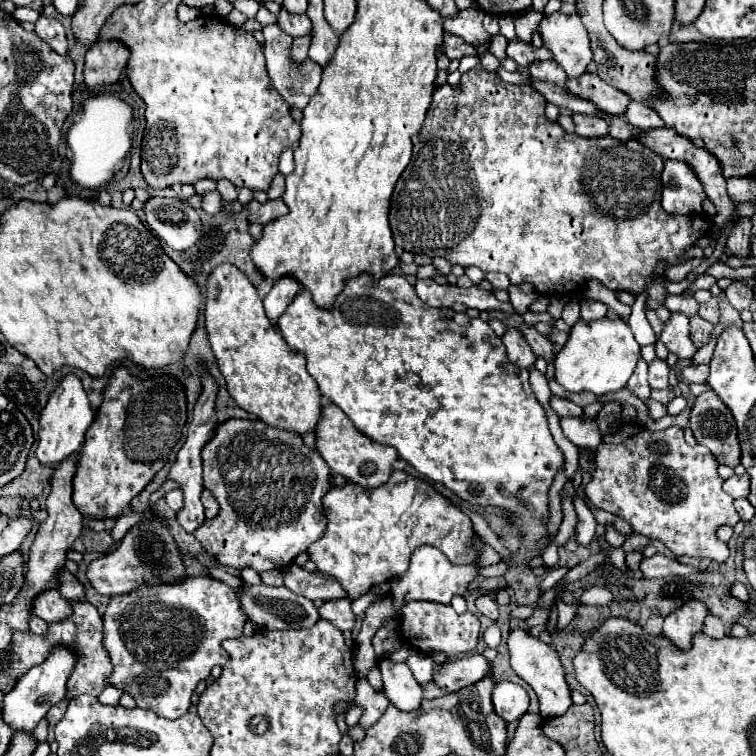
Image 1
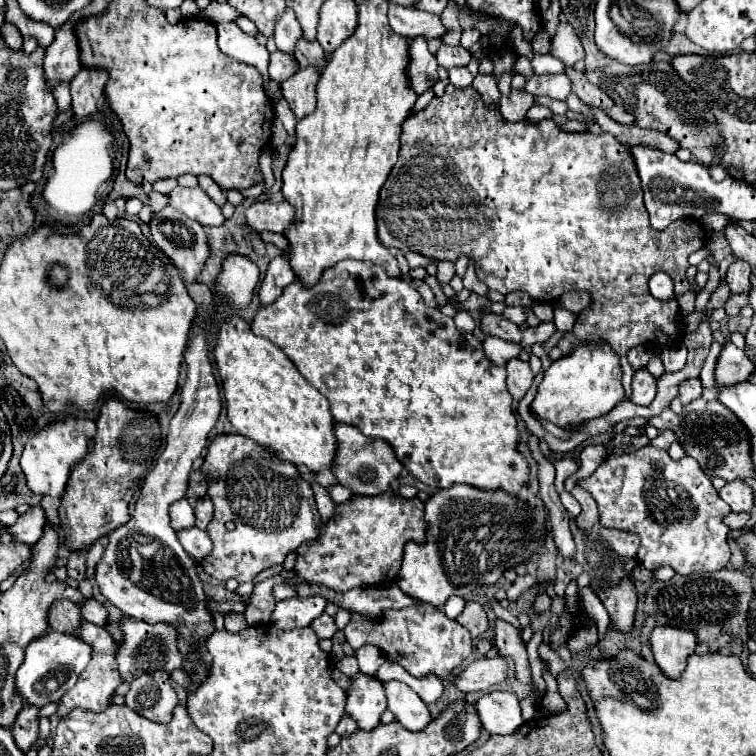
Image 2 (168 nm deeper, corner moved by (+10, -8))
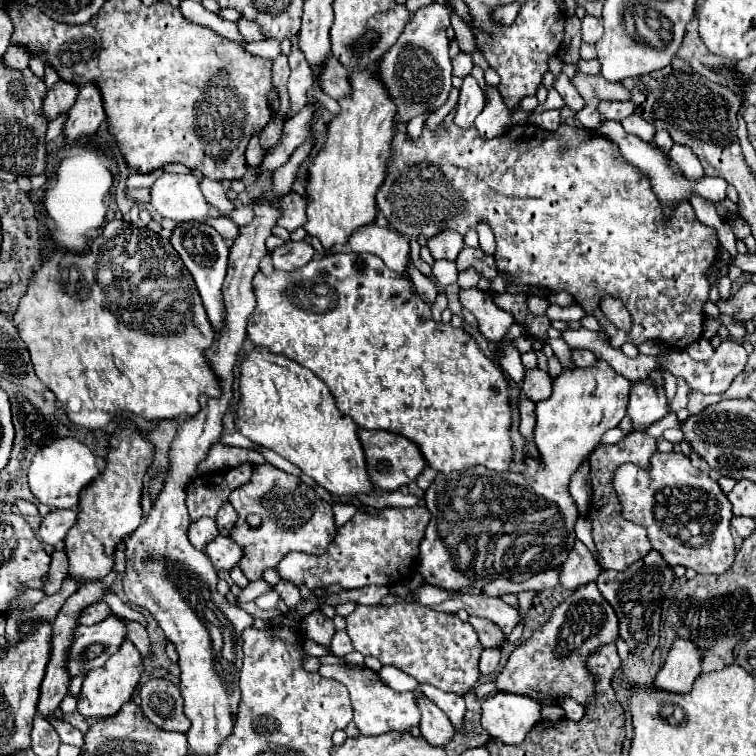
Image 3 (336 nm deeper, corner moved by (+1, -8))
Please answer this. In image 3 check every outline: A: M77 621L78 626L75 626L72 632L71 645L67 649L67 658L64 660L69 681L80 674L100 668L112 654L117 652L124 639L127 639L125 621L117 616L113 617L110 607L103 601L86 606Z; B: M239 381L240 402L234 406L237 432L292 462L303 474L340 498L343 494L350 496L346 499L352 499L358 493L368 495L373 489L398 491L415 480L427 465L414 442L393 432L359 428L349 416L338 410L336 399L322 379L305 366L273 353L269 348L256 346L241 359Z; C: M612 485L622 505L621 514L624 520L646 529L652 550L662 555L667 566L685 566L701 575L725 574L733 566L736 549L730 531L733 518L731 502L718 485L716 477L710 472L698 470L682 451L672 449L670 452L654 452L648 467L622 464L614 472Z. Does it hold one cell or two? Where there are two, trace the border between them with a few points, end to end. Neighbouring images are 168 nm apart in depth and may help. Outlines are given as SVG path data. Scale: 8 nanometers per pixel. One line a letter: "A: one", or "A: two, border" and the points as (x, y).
A: two, border (110, 616), (92, 625), (78, 625)
B: two, border (359, 428), (356, 433), (363, 451), (366, 473), (373, 488)
C: one

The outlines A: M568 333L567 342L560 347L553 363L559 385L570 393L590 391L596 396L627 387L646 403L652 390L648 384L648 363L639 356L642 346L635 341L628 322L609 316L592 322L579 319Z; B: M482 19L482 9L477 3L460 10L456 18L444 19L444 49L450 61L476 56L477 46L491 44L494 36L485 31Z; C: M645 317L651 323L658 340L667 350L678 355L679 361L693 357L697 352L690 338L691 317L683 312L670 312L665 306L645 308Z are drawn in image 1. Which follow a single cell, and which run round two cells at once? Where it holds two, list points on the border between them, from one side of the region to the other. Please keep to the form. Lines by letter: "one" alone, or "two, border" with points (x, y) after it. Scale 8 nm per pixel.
A: two, border (639, 356), (633, 372), (626, 381), (626, 386)
B: two, border (445, 32), (455, 33), (475, 47)
C: two, border (670, 312), (664, 324), (659, 336)

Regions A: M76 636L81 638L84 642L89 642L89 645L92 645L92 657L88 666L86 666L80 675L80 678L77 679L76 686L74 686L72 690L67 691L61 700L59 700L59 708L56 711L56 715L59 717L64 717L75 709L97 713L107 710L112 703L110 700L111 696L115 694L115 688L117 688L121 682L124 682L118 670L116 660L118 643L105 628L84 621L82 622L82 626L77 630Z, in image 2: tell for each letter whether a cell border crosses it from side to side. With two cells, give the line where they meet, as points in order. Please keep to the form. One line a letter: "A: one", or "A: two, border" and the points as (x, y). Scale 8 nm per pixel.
A: one

